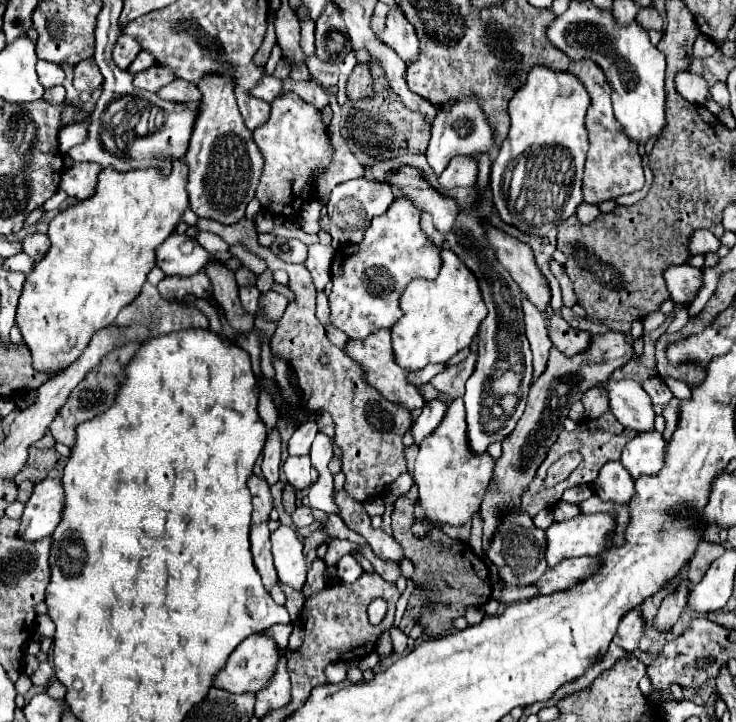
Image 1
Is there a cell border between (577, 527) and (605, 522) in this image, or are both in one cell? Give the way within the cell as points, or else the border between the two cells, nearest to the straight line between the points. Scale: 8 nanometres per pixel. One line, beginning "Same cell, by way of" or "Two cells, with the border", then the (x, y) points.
Same cell, by way of (591, 532)

